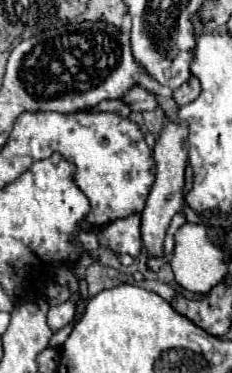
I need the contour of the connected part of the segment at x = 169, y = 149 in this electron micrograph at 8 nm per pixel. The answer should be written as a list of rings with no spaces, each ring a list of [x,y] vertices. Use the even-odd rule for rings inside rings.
[[[166,121],[160,139],[154,147],[154,163],[156,163],[156,181],[152,185],[152,191],[148,195],[146,207],[142,211],[142,241],[148,249],[150,257],[162,257],[164,255],[164,237],[168,231],[168,225],[176,213],[185,215],[188,222],[195,224],[207,224],[209,219],[200,217],[184,201],[184,171],[188,161],[188,127],[178,125],[176,121]]]

